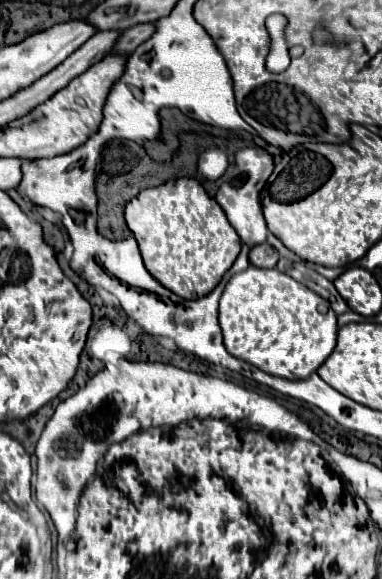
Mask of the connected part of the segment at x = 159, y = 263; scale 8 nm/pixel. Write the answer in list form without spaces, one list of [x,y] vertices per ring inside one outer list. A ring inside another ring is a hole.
[[[179,178],[179,180],[165,182],[157,188],[143,190],[127,204],[125,220],[139,244],[145,268],[165,288],[169,288],[171,292],[187,300],[197,300],[207,292],[211,292],[241,252],[241,238],[229,224],[223,208],[205,192],[201,182],[195,178]]]

